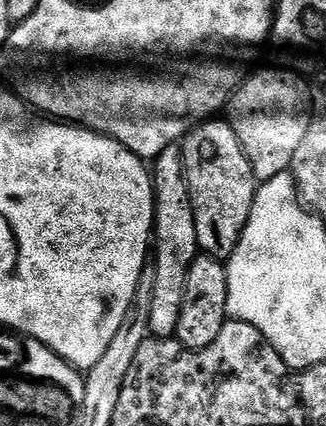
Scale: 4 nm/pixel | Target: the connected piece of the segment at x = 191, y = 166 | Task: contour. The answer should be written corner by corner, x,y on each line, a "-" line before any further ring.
215,120
200,121
183,138
183,174
193,203
193,223
197,223
200,250
206,256
226,262
233,255
249,223
257,182
241,143
237,143
230,121

